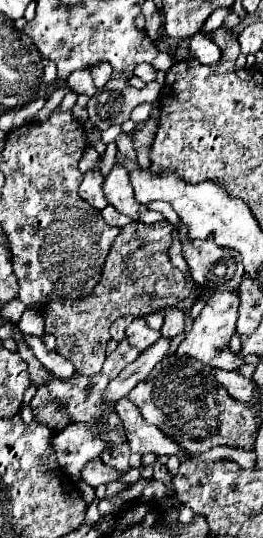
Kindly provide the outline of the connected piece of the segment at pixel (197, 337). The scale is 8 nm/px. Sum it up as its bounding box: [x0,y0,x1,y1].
[177,291,245,371]

